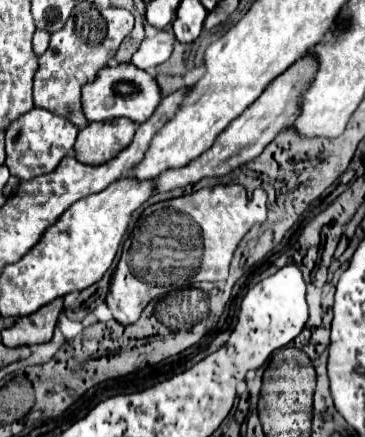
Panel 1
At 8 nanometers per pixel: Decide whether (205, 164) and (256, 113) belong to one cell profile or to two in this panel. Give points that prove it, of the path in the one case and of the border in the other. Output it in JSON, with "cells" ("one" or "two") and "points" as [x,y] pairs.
{"cells":"one","points":[[219,157]]}

